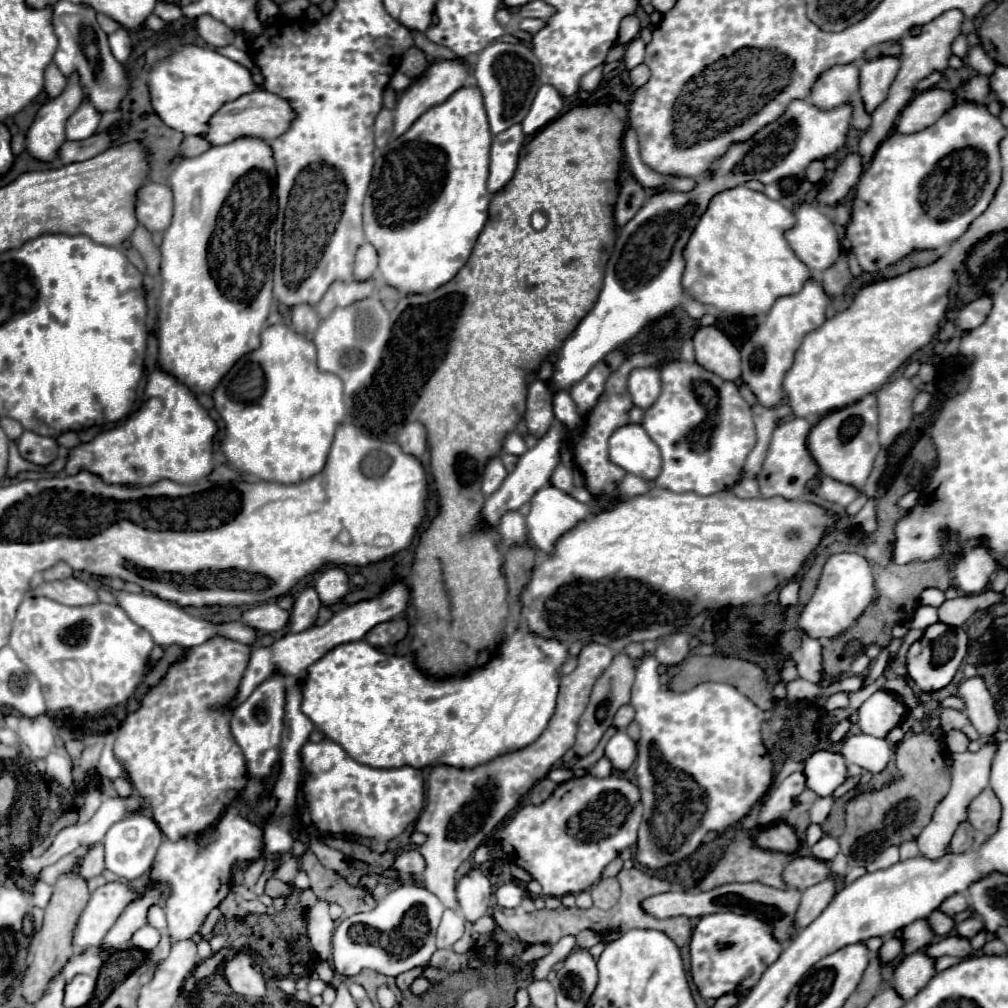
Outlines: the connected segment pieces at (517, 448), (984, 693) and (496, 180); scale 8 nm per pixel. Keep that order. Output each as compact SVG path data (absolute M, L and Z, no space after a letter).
M516 432L506 434L506 438L504 438L504 442L502 442L502 452L506 452L506 454L516 454L516 456L520 456L522 452L526 452L526 444L524 444L522 436L516 434Z
M982 676L966 678L960 684L958 694L964 698L966 714L970 716L972 724L976 726L976 730L982 736L980 742L994 740L992 736L998 730L998 718L996 718L996 710L994 710L994 698L992 698L990 690L986 688L984 678Z
M514 124L514 128L508 128L506 132L492 138L490 176L488 176L488 190L492 194L512 180L522 142L524 142L524 132L520 124Z

